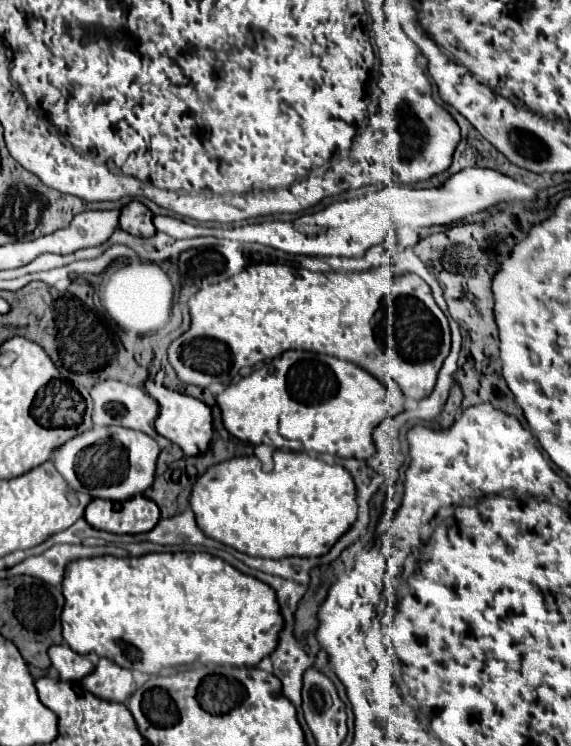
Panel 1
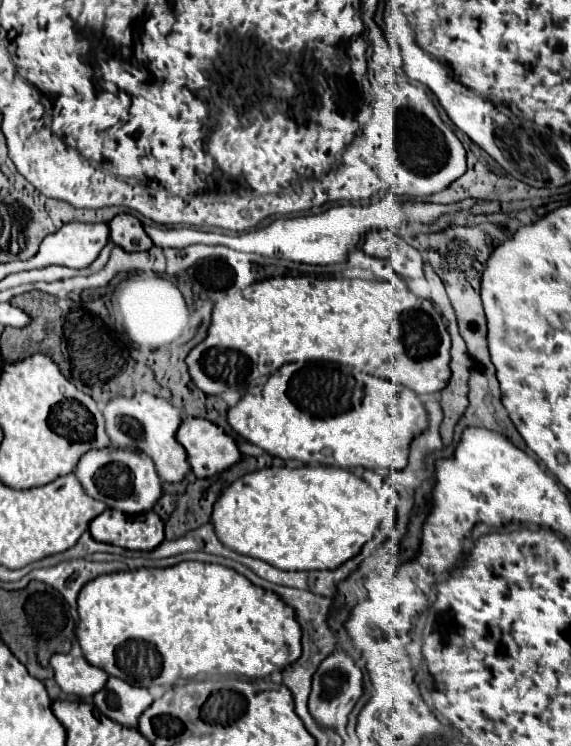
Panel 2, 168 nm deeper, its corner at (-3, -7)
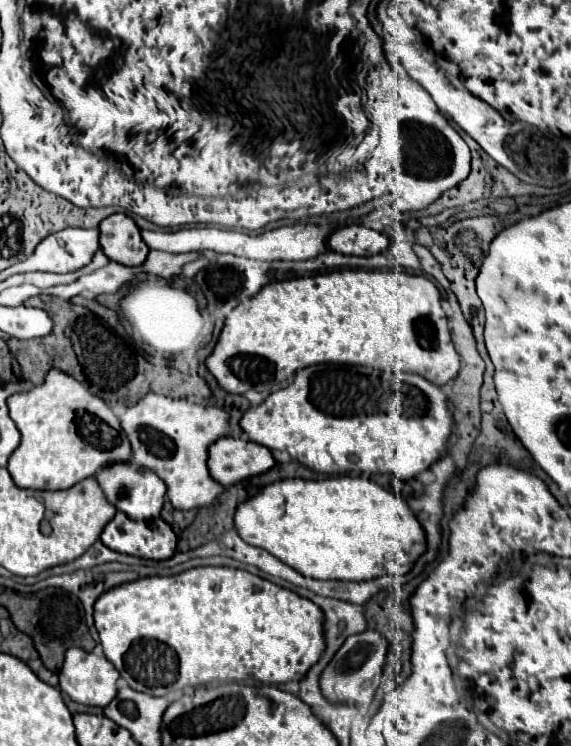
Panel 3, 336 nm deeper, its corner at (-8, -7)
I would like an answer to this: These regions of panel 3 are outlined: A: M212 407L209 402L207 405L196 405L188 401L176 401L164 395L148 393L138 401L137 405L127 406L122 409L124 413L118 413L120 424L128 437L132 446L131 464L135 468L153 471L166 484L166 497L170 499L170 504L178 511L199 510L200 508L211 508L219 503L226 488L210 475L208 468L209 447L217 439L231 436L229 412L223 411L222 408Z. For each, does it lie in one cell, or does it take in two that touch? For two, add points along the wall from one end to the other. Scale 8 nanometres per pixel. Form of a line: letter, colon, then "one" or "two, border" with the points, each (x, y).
A: one

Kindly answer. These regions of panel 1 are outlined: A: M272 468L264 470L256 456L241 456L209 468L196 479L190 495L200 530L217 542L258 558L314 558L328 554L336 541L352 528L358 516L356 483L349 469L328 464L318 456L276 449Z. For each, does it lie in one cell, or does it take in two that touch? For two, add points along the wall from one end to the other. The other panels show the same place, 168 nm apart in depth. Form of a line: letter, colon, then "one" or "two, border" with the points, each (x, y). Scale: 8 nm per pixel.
A: one

